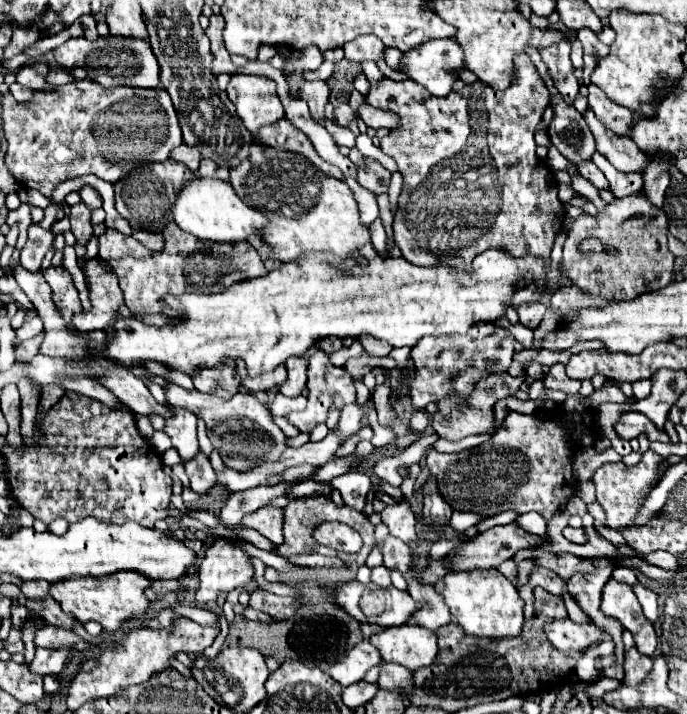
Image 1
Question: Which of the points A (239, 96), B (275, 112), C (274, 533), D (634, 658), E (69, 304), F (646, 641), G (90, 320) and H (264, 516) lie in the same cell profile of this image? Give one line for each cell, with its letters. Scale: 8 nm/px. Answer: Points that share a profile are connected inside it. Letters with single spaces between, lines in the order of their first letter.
A B
C H
D
E
F
G

